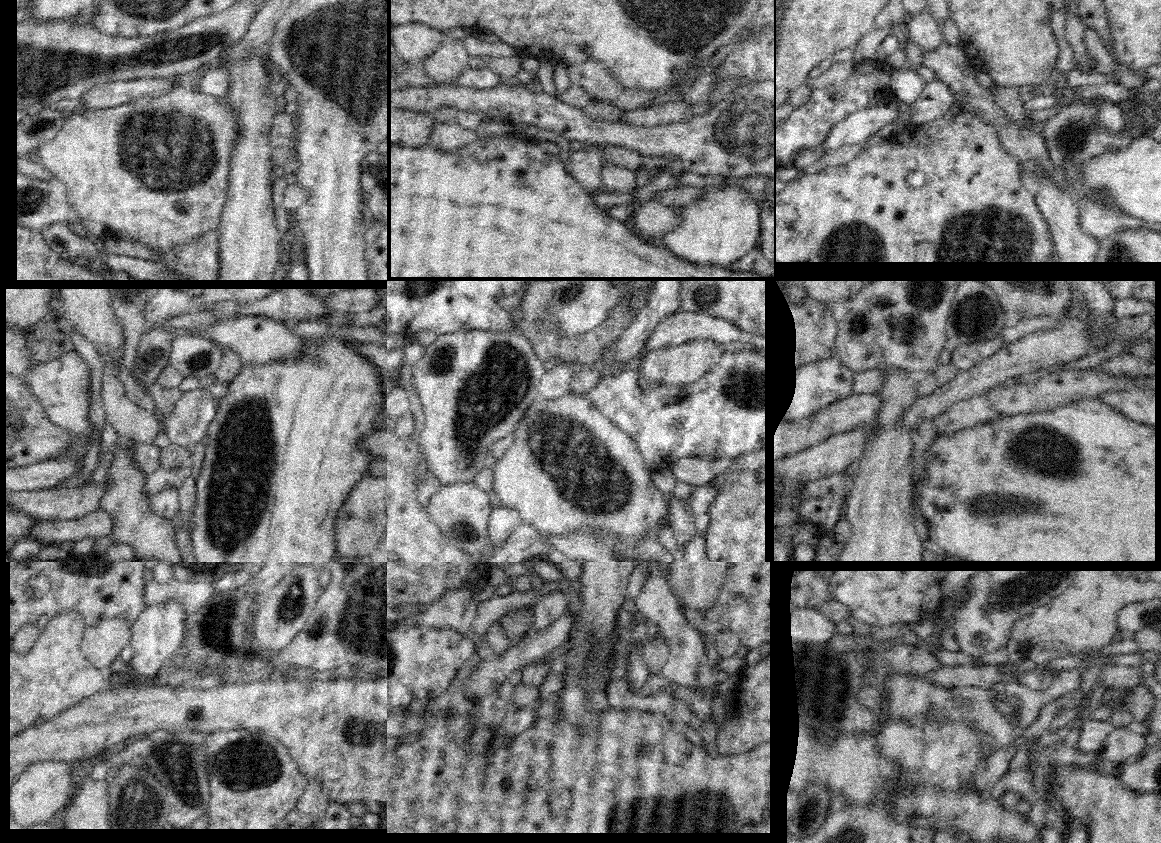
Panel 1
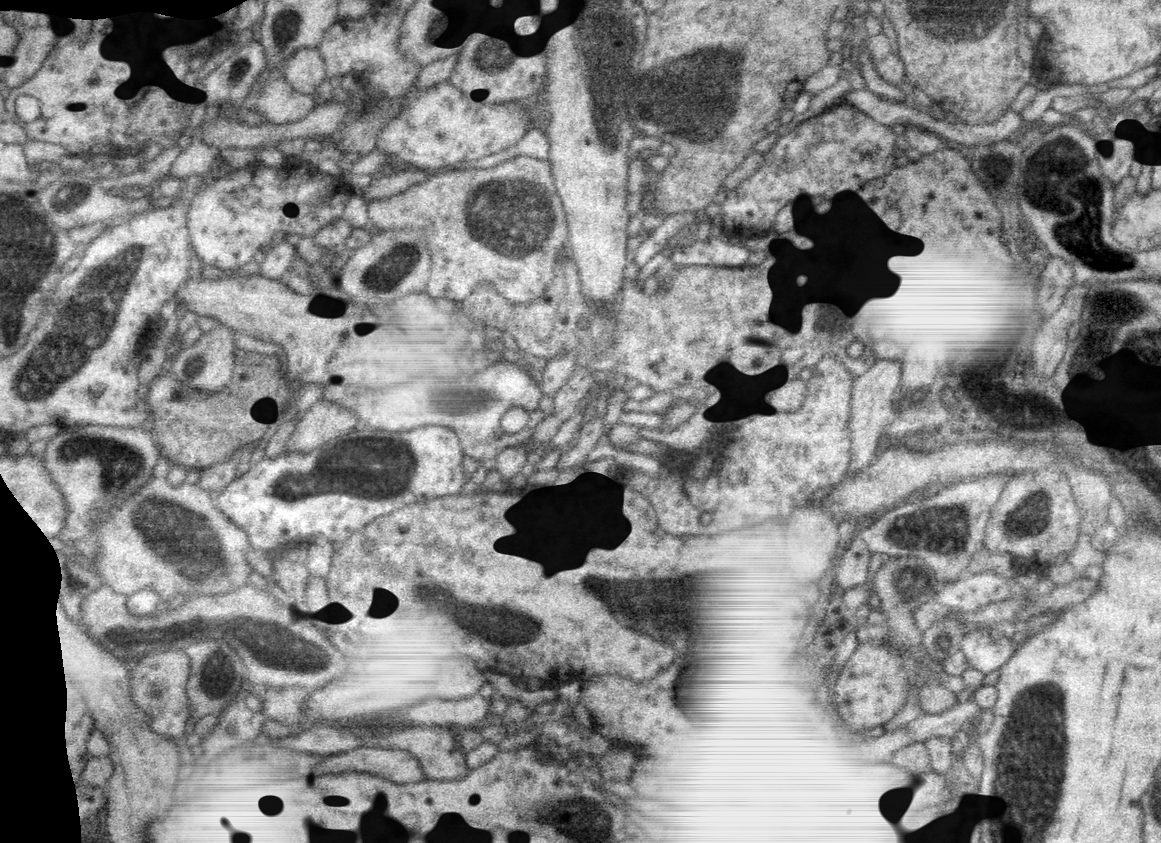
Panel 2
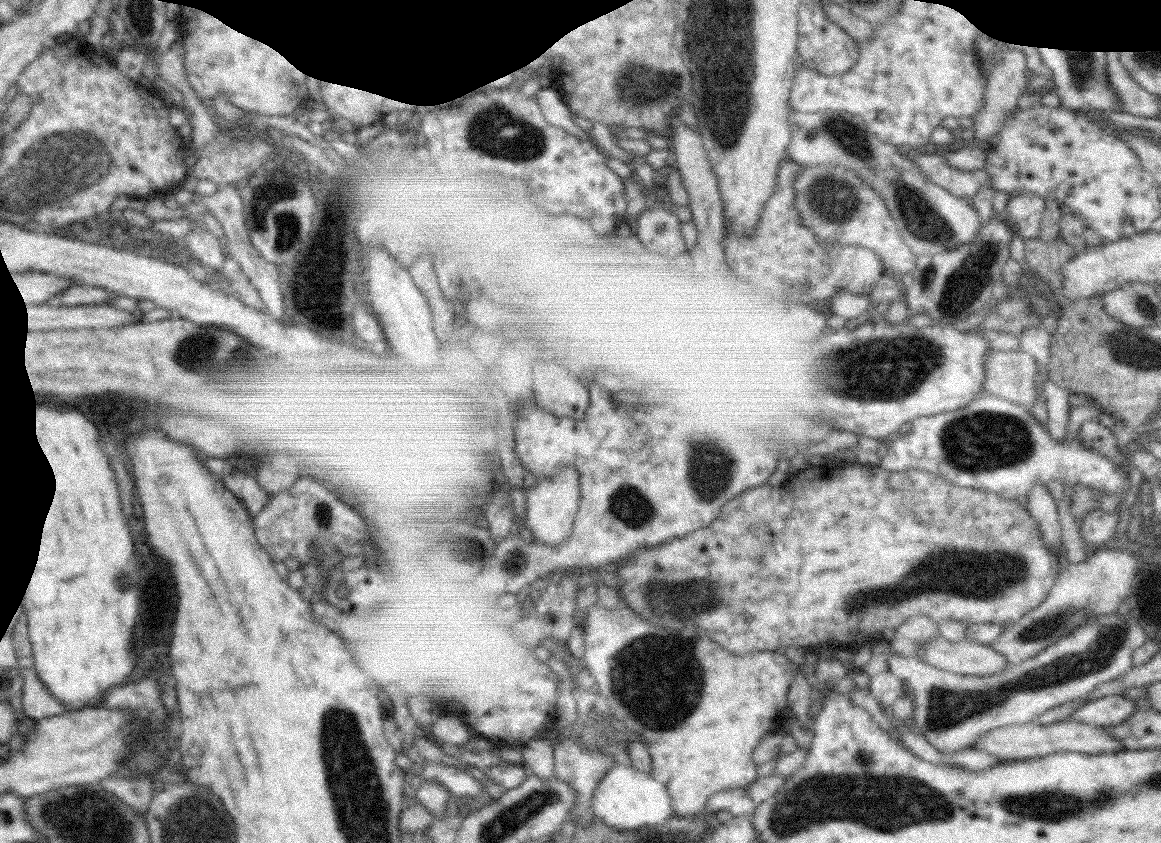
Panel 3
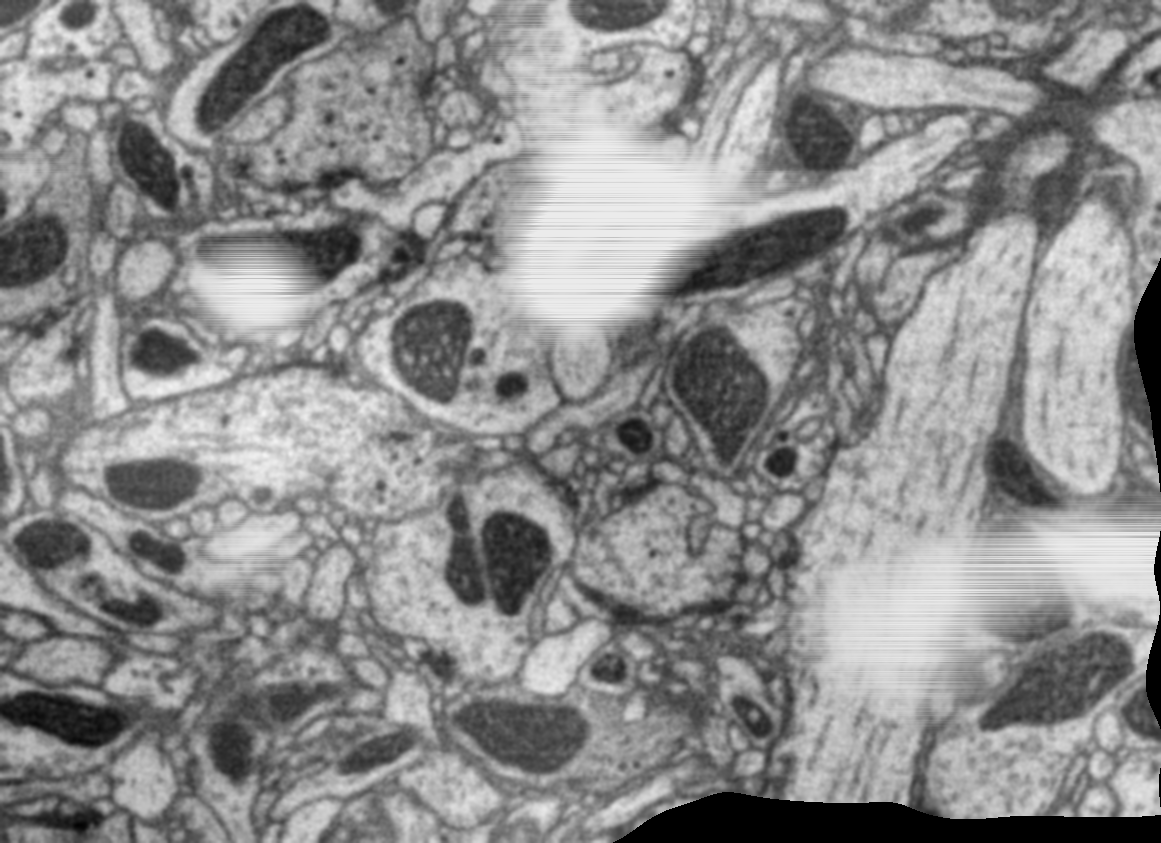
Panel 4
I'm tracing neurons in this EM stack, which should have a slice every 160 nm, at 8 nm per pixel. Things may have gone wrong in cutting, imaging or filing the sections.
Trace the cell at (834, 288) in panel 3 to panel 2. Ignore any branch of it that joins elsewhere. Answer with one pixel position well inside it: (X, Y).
(710, 328)

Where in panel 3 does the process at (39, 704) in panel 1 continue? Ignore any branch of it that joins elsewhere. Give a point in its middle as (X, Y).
(650, 474)

